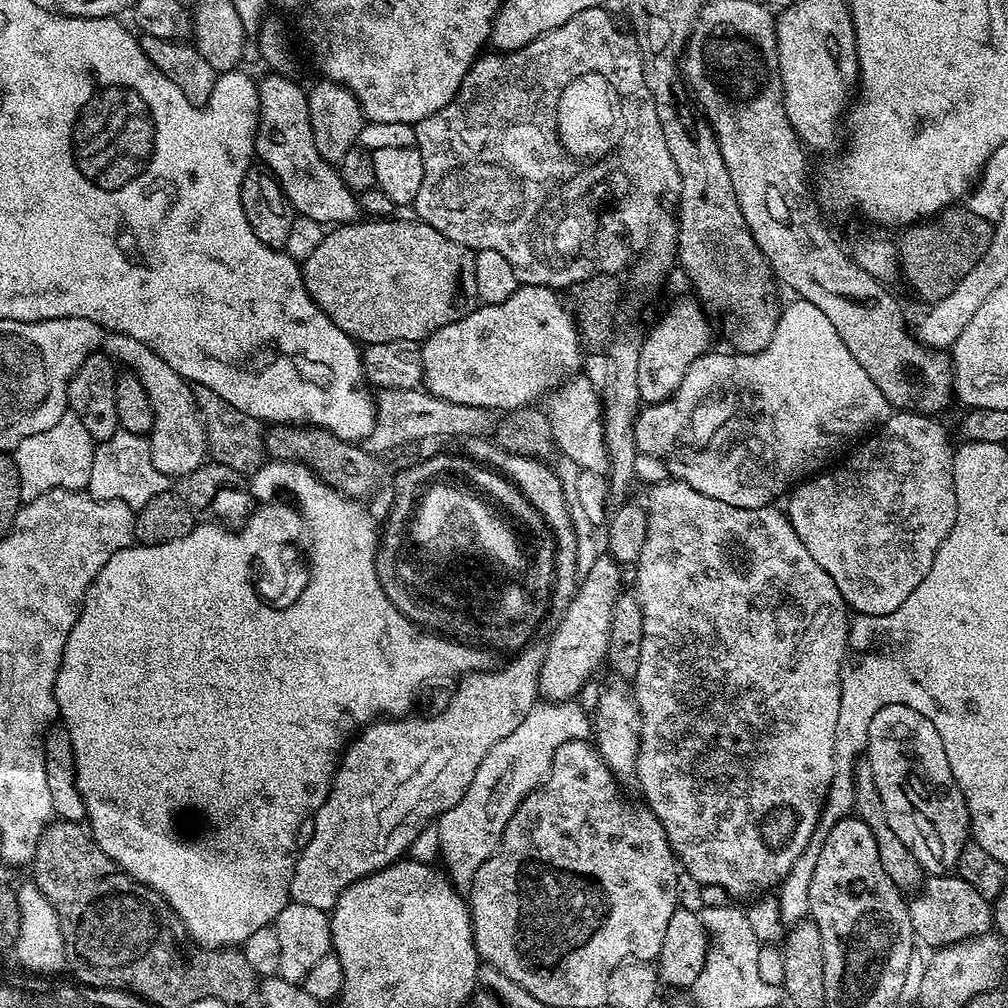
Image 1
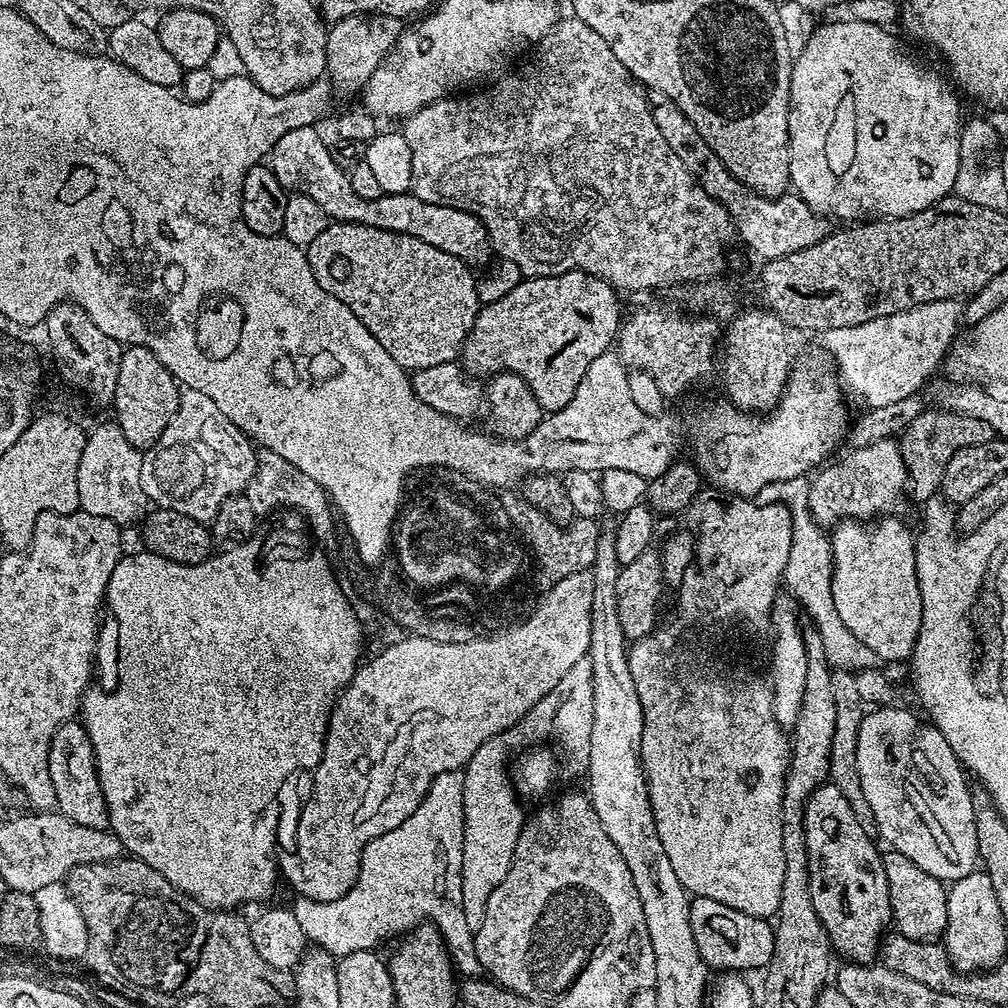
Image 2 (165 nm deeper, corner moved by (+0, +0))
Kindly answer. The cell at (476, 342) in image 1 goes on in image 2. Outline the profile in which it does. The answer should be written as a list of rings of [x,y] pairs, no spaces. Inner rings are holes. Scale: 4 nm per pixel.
[[[567,272],[557,276],[524,278],[505,297],[483,305],[462,349],[462,367],[469,376],[485,378],[500,372],[516,372],[534,390],[545,413],[557,412],[578,390],[578,382],[586,378],[590,362],[609,351],[617,339],[622,315],[616,301],[617,289],[602,278],[585,272]]]

